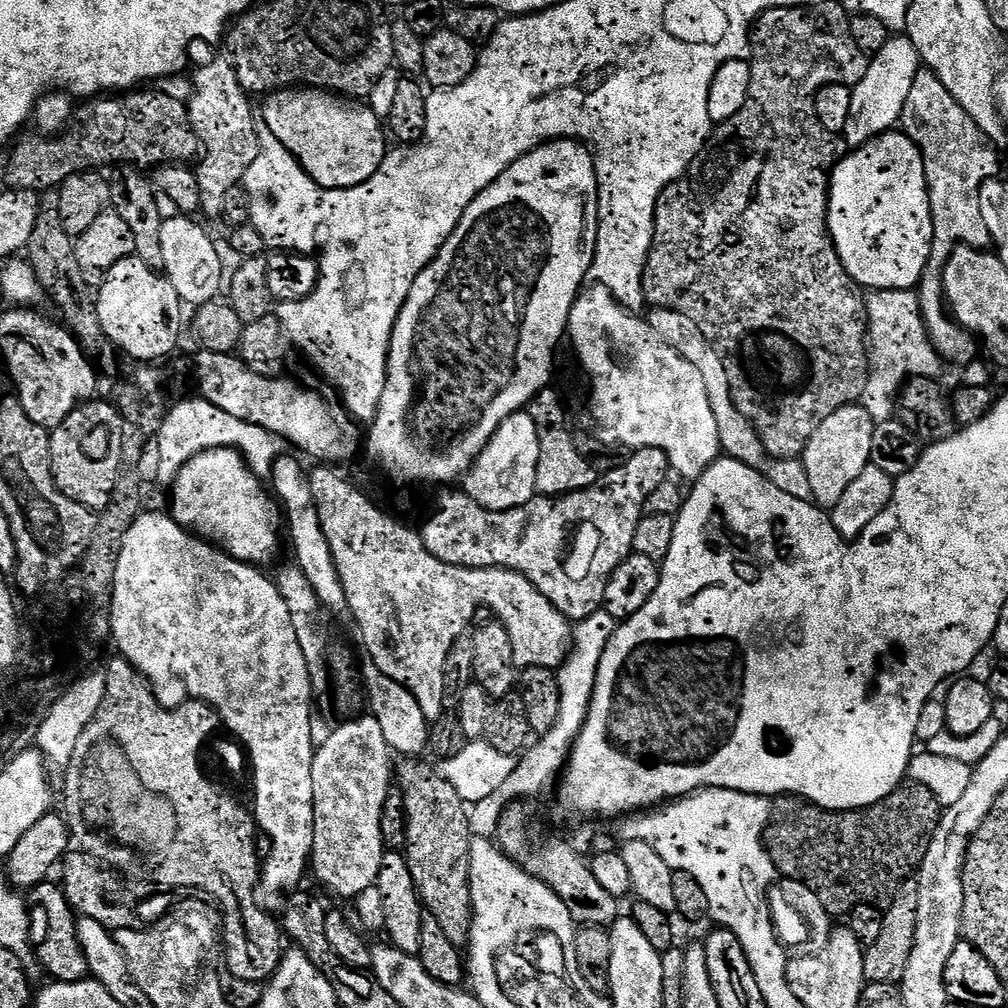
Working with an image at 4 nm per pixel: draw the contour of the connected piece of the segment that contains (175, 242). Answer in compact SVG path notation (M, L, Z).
M186 214L165 220L160 231L160 260L164 262L165 275L178 291L181 300L185 305L197 308L217 299L226 279L220 256L216 252L215 239L193 220Z

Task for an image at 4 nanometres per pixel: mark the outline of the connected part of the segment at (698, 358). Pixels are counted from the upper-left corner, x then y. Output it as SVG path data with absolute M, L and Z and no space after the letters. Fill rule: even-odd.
M652 308L646 319L662 338L679 356L686 358L694 366L698 366L698 374L702 374L702 382L706 382L706 398L710 398L710 410L714 410L714 422L718 422L718 438L725 457L742 462L754 470L758 470L767 480L774 482L778 490L790 494L799 500L812 500L809 475L803 459L777 460L762 446L760 435L752 429L752 423L738 410L730 390L730 378L724 365L720 351L702 334L702 330L686 314L678 314L669 308Z

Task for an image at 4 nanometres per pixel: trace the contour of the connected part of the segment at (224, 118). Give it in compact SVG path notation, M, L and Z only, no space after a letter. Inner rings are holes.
M231 59L212 60L196 72L192 84L196 93L187 101L188 113L202 145L200 168L195 169L203 196L202 212L223 217L226 194L247 177L260 153L260 137L249 93L238 82ZM204 160L204 161L203 161Z

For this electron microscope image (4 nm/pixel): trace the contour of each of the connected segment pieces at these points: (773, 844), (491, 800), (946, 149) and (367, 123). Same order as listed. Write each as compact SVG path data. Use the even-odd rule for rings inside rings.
M905 782L899 788L895 788L886 798L882 798L878 802L874 802L865 808L846 809L844 811L836 811L830 808L820 808L819 805L812 803L811 800L805 800L802 796L783 795L777 796L771 801L772 813L768 819L768 824L764 827L764 848L768 852L768 857L772 860L772 867L779 875L786 880L797 880L806 886L810 886L810 890L814 890L814 894L818 894L822 906L827 910L828 915L833 918L839 918L843 914L851 914L854 906L859 904L875 904L877 906L887 905L896 897L896 891L907 882L913 879L914 873L919 869L920 864L926 858L926 850L930 850L930 842L934 842L934 830L938 830L940 818L942 815L942 806L938 802L938 798L934 798L934 794L930 794L930 790L926 790L926 786L921 784L913 784Z
M600 609L573 627L573 649L567 659L557 669L559 689L562 693L561 709L558 721L544 736L539 737L520 757L514 772L491 795L473 803L468 815L468 825L473 837L495 837L501 814L519 800L526 800L534 794L545 790L546 786L559 777L567 765L571 747L575 744L578 734L584 725L588 707L592 701L593 688L596 685L597 670L608 645L609 638L613 636L618 627L618 622L608 611Z
M920 70L914 78L898 124L904 135L910 137L918 146L924 159L928 197L932 211L932 225L934 226L932 249L930 250L930 258L926 262L926 270L918 285L920 313L924 319L924 329L928 332L928 343L934 346L941 361L948 363L949 360L952 364L968 364L976 356L978 340L968 329L960 327L946 311L944 271L948 259L954 254L954 250L959 244L968 244L971 248L982 249L987 249L992 244L990 230L986 228L986 221L982 218L982 206L978 206L978 194L982 190L982 182L997 179L1001 175L1000 156L996 153L999 151L992 139L978 126L978 122L974 122L974 118L970 118L970 114L957 102L954 94L950 94L950 90L942 84L939 77L929 70Z
M309 88L279 89L265 100L265 129L290 150L319 185L326 189L353 188L380 170L388 153L387 135L381 117L369 105L325 89Z

